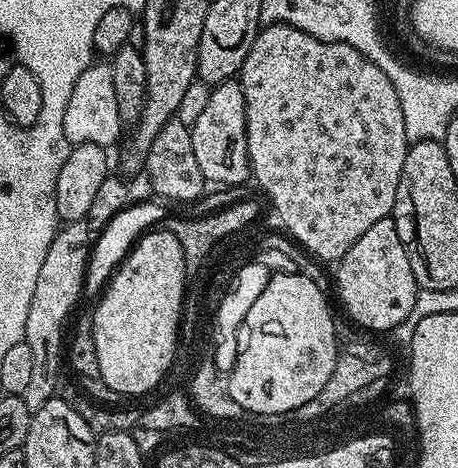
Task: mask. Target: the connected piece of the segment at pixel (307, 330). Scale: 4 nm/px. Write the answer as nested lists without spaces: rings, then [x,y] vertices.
[[[277,277],[277,281],[265,289],[265,297],[261,297],[261,301],[253,305],[253,313],[249,313],[249,337],[240,342],[233,374],[227,377],[227,388],[235,403],[247,411],[279,416],[295,411],[323,391],[333,376],[339,356],[335,313],[329,310],[325,296],[326,290],[313,289],[313,285],[301,281],[301,277]]]

